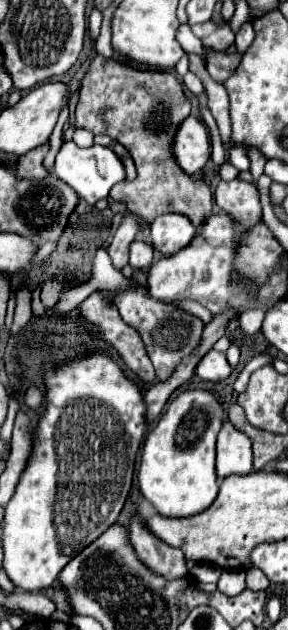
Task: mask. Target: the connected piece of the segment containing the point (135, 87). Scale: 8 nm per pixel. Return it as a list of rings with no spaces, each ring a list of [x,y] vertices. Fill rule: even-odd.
[[[97,55],[81,83],[75,129],[109,135],[129,149],[137,167],[137,179],[115,185],[111,199],[123,201],[131,213],[147,223],[163,213],[183,213],[195,227],[201,227],[213,213],[209,187],[203,181],[191,181],[191,177],[171,161],[171,135],[175,135],[179,121],[183,121],[189,111],[191,101],[175,73],[169,71],[139,71]]]

